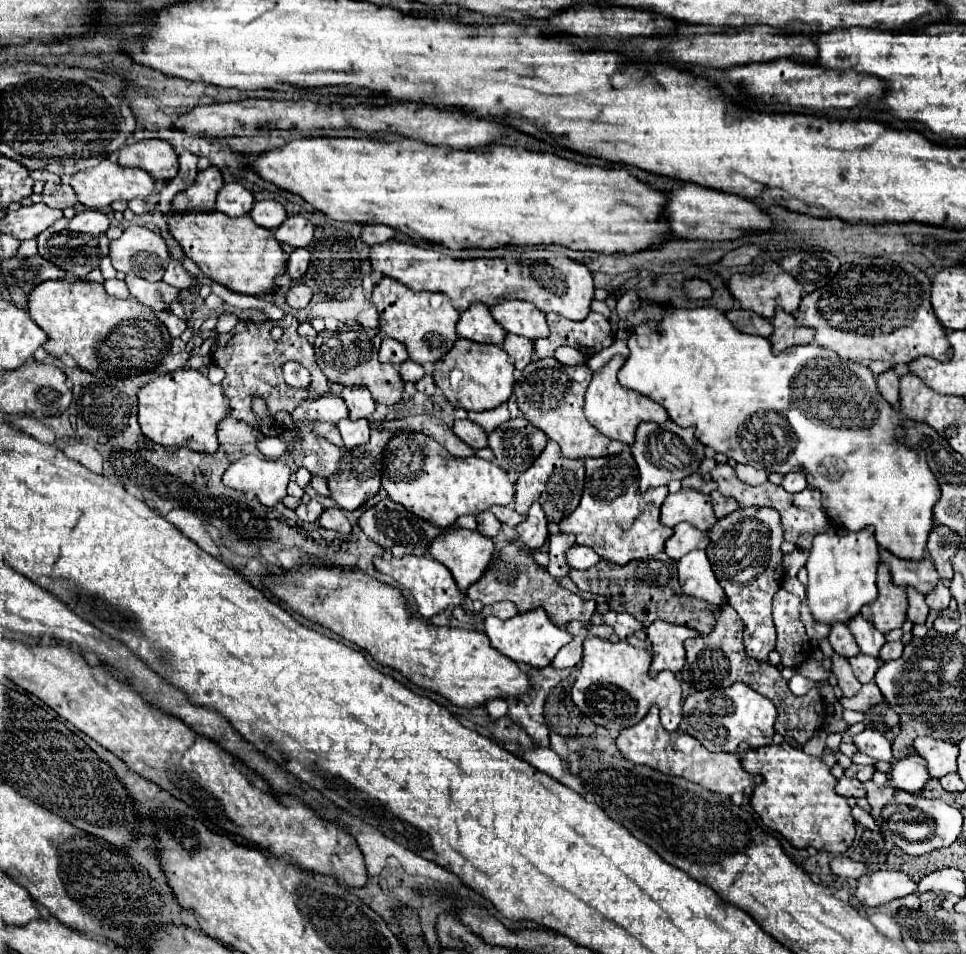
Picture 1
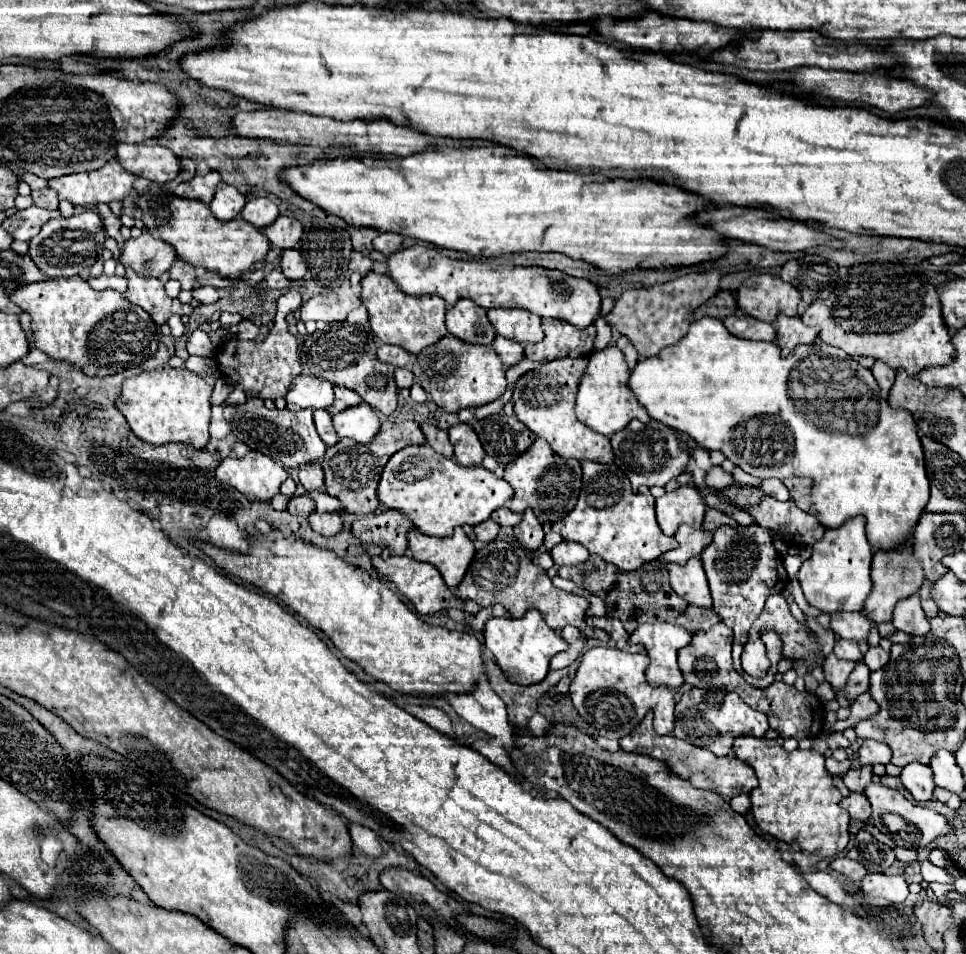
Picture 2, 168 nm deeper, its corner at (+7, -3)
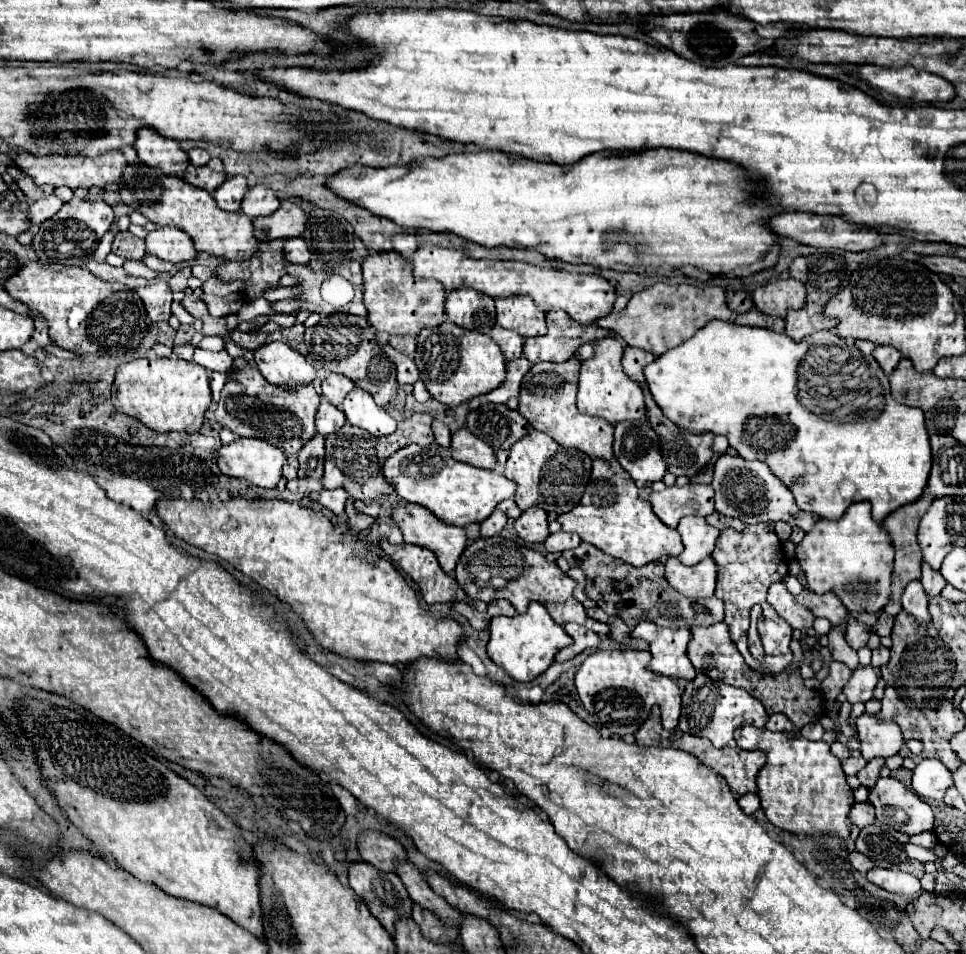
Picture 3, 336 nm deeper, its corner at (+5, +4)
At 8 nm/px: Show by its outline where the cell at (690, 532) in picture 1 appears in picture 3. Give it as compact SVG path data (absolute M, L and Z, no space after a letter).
M700 516L682 518L676 530L680 532L684 542L684 552L678 556L678 560L686 566L694 566L706 556L710 556L720 536L720 532L710 524L706 524L706 520Z

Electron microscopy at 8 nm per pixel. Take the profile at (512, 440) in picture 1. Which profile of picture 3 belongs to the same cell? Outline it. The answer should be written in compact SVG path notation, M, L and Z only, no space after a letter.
M484 404L470 410L466 428L494 450L510 450L516 440L530 432L528 420L506 404Z

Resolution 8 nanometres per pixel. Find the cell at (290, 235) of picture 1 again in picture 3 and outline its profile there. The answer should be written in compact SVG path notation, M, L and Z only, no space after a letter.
M282 202L280 208L262 218L254 218L254 236L260 242L266 240L288 240L288 238L298 238L306 230L306 214L302 212L300 206L294 202Z

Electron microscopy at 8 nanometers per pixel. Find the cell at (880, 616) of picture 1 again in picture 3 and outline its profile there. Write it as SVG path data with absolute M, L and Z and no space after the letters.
M924 492L916 502L894 510L882 524L888 530L896 548L894 572L892 572L892 600L898 602L906 584L920 578L922 554L916 542L916 532L922 516L928 512L934 496Z

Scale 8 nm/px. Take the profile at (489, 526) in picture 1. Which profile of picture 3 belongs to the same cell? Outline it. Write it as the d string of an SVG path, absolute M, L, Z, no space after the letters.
M494 510L492 516L486 518L486 520L480 524L482 536L484 536L484 538L490 538L490 536L494 536L494 534L500 534L500 532L504 530L504 526L506 526L506 520L508 520L508 518L506 518L500 510Z

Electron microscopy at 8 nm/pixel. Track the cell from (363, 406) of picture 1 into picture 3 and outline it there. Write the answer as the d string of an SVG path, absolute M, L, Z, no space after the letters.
M328 374L322 380L322 394L334 406L340 406L342 400L346 398L346 394L352 392L354 388L356 388L356 384L350 378L342 376L342 374Z

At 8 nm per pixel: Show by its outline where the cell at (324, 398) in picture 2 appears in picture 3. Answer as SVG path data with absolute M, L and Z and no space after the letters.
M268 342L254 350L254 362L262 376L274 386L294 388L316 380L314 366L284 342Z

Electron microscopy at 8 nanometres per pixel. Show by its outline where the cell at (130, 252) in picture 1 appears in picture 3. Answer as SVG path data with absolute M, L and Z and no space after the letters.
M168 226L156 228L146 236L146 252L162 260L170 260L174 264L198 258L198 250L194 248L190 236L178 228L168 228Z

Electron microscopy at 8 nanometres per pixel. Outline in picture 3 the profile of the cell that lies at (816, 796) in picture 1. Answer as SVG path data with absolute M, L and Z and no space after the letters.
M742 726L734 732L734 740L742 750L764 750L768 756L766 766L760 770L756 784L758 784L758 796L762 802L762 810L766 812L766 818L780 830L792 832L792 834L830 834L838 838L850 836L848 830L848 812L854 806L854 792L846 784L846 774L840 766L840 760L830 752L830 744L824 740L812 742L804 736L788 736L786 732L773 732L766 728L754 728L754 726Z

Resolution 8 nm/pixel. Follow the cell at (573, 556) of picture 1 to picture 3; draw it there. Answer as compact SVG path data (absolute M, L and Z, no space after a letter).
M556 532L556 534L550 534L546 540L544 540L544 548L548 552L564 552L568 548L576 548L580 544L580 538L576 534L570 534L570 532Z

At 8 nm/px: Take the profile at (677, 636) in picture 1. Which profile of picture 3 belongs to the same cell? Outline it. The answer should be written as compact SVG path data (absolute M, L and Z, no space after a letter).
M640 622L632 630L632 636L650 644L652 672L684 680L692 680L696 676L696 670L686 656L686 646L692 638L688 628L662 628L654 622Z

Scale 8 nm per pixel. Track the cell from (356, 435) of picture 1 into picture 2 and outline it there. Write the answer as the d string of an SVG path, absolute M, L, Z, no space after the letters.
M362 403L334 415L334 429L338 437L350 437L358 443L368 443L380 429L380 419L370 405Z

